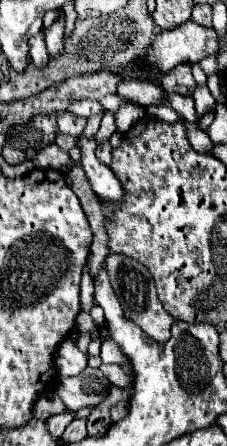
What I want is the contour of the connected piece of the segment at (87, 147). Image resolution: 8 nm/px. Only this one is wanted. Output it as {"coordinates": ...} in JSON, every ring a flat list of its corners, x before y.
{"coordinates":[[79,138,77,140,77,146,81,148,81,166,85,170,85,176,87,180,91,182,91,188,95,190,95,194,101,198,101,200,111,200,111,202,121,202,125,192,123,192,123,184,119,184,117,176,111,172,109,166,101,164,97,158,95,158,95,140,85,140,85,138]]}

